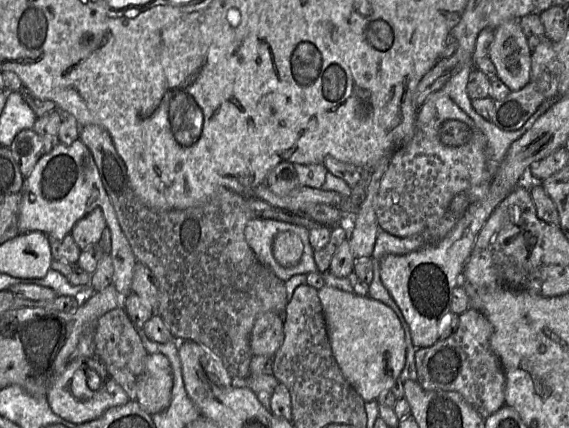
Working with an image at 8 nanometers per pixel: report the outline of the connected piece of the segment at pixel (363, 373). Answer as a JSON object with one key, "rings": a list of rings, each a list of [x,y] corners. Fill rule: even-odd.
{"rings":[[[324,286],[318,290],[333,356],[365,402],[391,390],[406,361],[405,332],[392,308],[379,300]]]}

